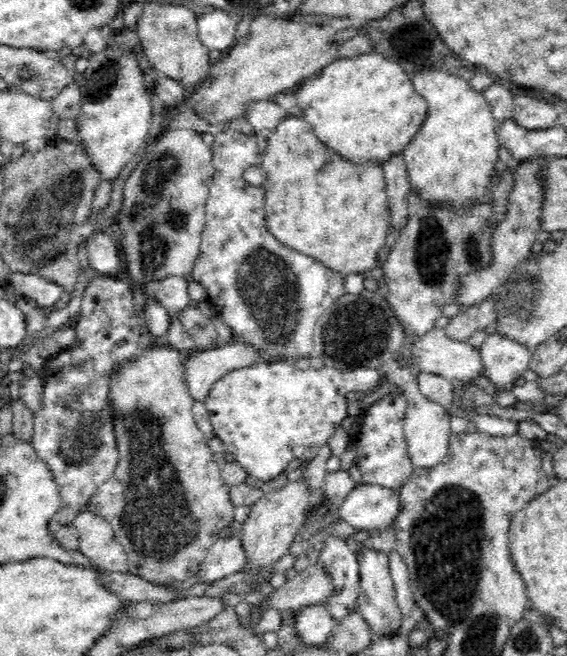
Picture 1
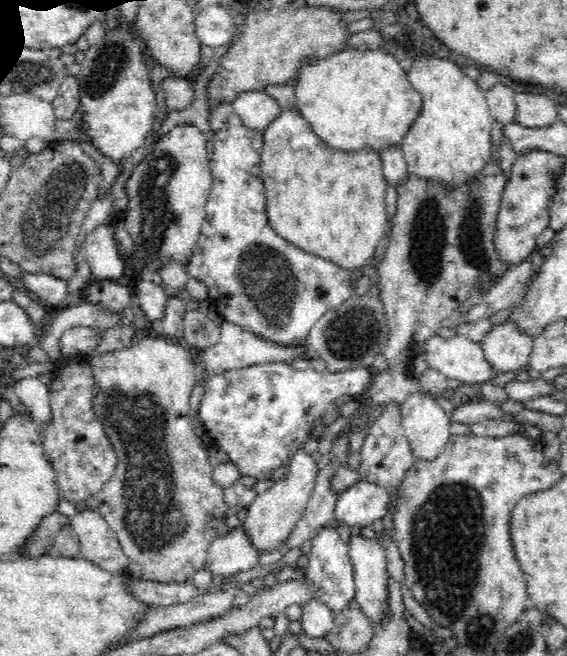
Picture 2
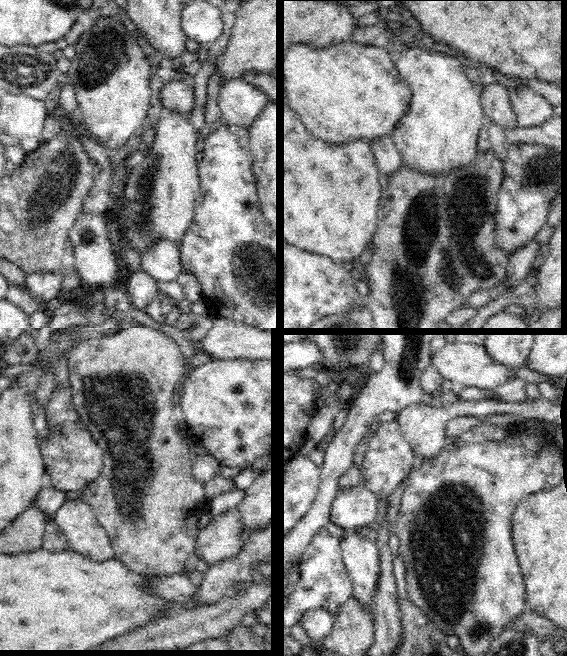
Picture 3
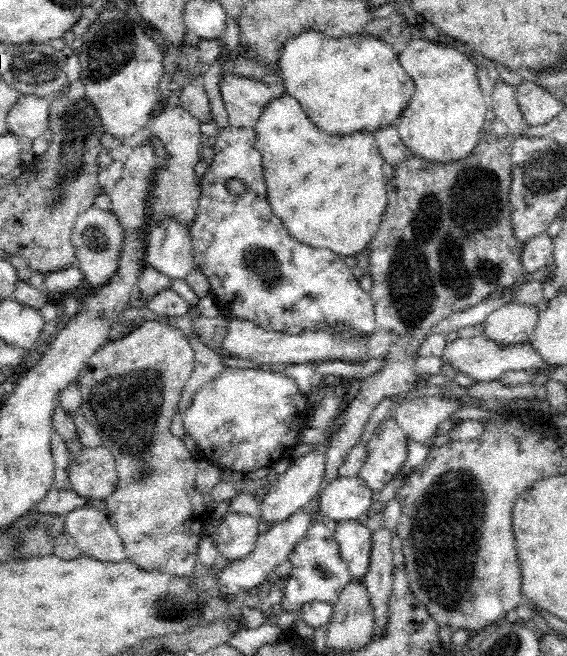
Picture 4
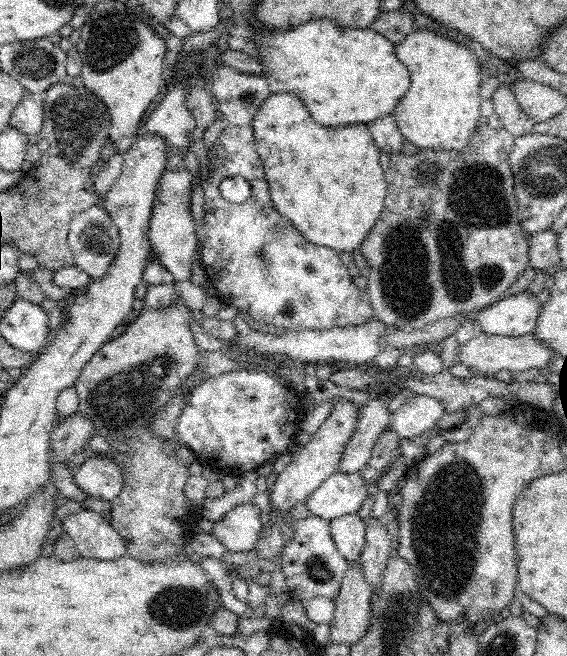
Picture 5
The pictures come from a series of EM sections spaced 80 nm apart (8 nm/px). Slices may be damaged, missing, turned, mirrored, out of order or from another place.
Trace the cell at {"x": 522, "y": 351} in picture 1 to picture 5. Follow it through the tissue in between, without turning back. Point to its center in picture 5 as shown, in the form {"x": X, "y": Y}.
{"x": 519, "y": 314}

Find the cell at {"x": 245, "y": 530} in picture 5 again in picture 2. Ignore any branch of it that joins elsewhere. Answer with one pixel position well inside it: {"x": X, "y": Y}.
{"x": 232, "y": 554}

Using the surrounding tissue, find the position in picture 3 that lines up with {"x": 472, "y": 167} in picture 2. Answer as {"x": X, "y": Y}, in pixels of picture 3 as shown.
{"x": 466, "y": 167}

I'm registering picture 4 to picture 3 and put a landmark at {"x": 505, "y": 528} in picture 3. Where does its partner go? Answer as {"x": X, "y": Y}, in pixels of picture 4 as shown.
{"x": 505, "y": 522}

